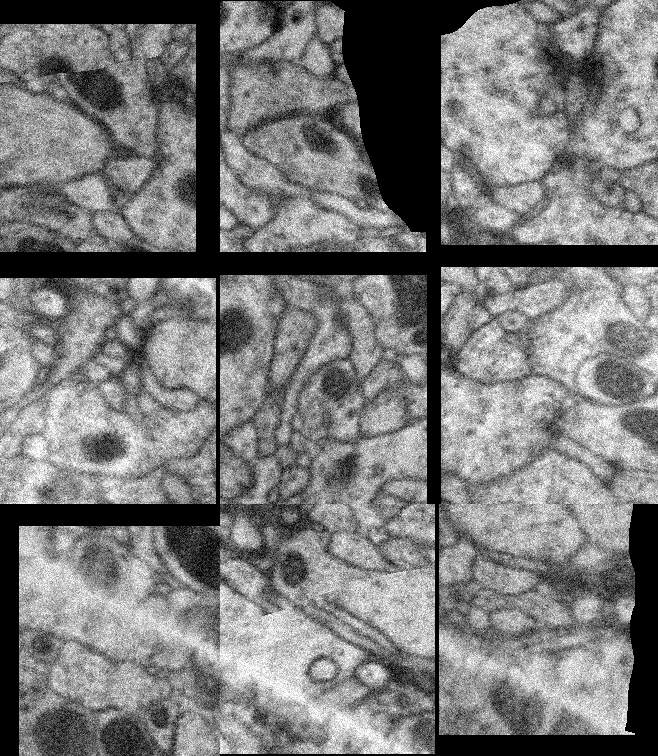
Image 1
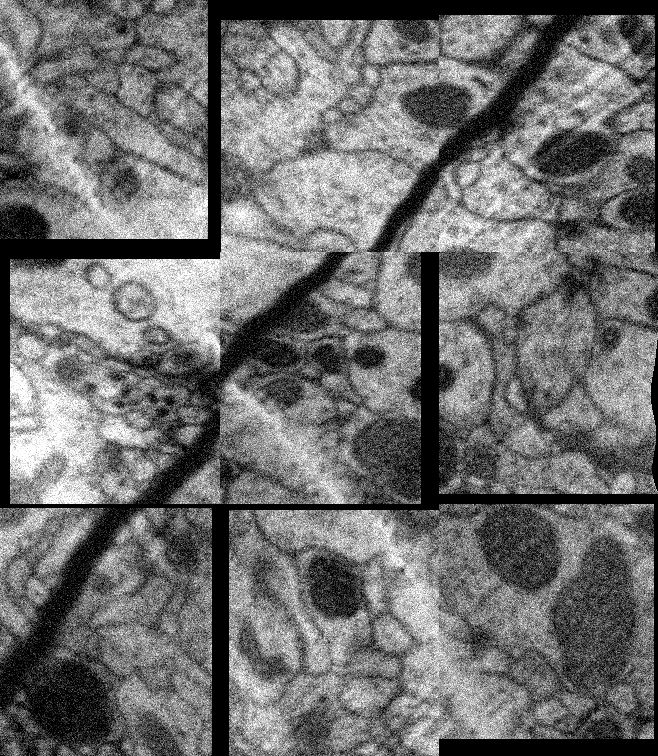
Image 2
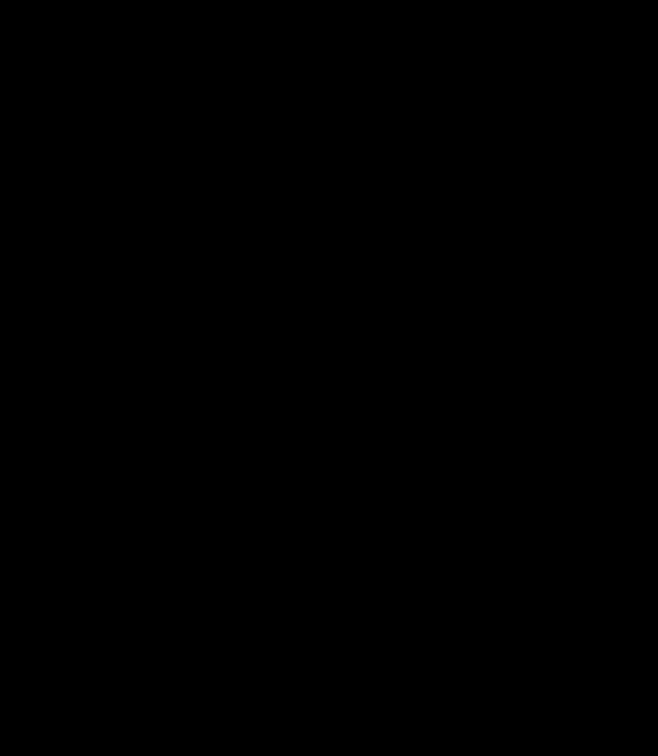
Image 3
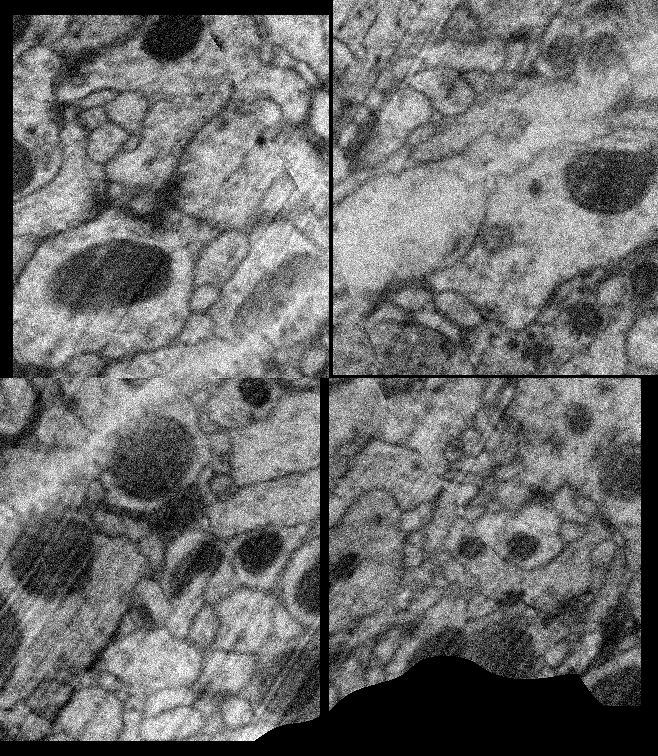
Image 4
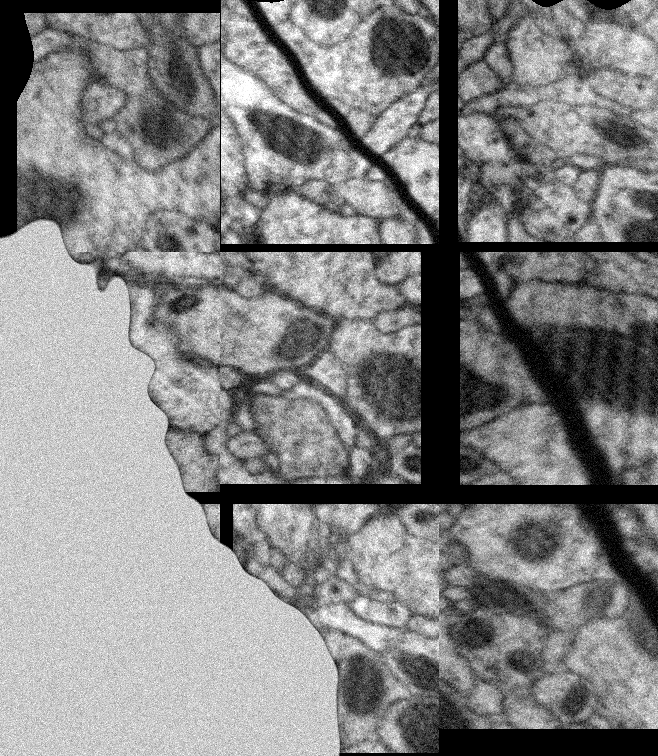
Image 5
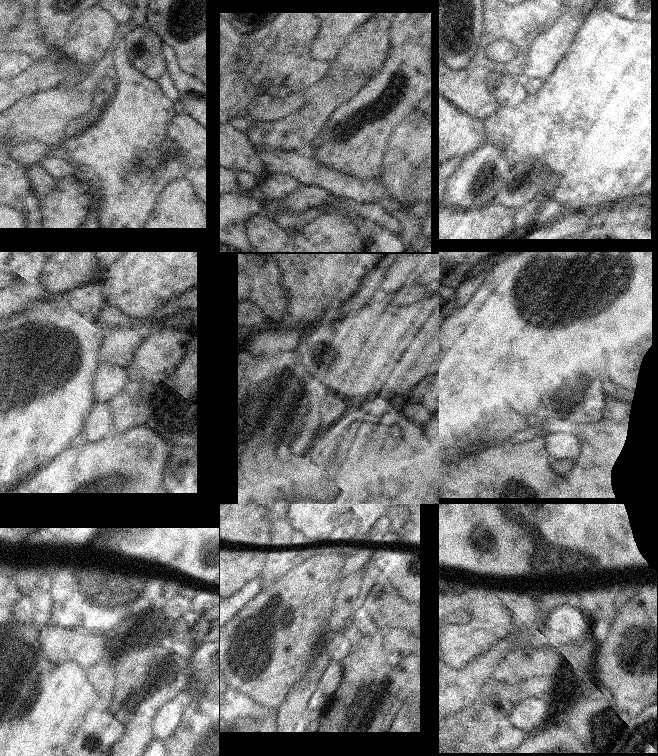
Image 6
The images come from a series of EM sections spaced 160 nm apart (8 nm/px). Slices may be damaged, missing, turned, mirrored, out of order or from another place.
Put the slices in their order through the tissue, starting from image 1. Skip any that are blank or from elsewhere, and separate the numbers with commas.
1, 2, 4, 6, 5

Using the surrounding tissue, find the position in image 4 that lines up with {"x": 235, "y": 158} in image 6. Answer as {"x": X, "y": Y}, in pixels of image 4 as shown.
{"x": 313, "y": 46}

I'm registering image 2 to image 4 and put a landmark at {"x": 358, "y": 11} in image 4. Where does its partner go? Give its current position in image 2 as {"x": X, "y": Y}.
{"x": 245, "y": 46}

